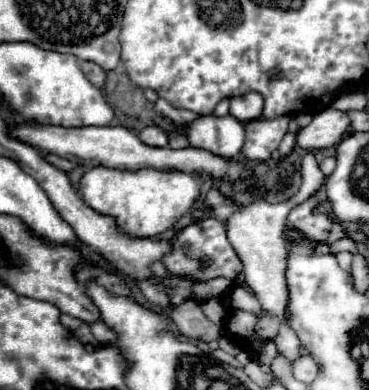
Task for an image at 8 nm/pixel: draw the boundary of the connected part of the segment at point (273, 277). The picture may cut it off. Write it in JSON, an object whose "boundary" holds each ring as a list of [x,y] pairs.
{"boundary":[[[307,153],[301,161],[301,177],[303,177],[303,185],[301,185],[299,193],[283,203],[267,203],[267,201],[259,199],[247,207],[237,207],[225,195],[221,195],[217,189],[209,191],[207,199],[205,199],[207,207],[211,207],[211,211],[213,211],[213,217],[223,221],[223,225],[227,229],[229,243],[237,251],[237,255],[243,263],[245,279],[257,293],[257,299],[259,299],[263,311],[267,311],[269,315],[277,315],[283,321],[281,331],[273,341],[275,341],[277,349],[283,355],[287,355],[287,359],[291,359],[291,361],[295,361],[301,355],[299,353],[301,347],[299,347],[299,339],[295,339],[295,333],[287,327],[287,315],[283,315],[283,311],[287,309],[287,283],[283,283],[283,267],[287,267],[287,243],[283,239],[283,227],[287,223],[289,211],[293,207],[301,205],[305,199],[309,199],[325,181],[325,175],[321,173],[321,169],[311,153]]]}

